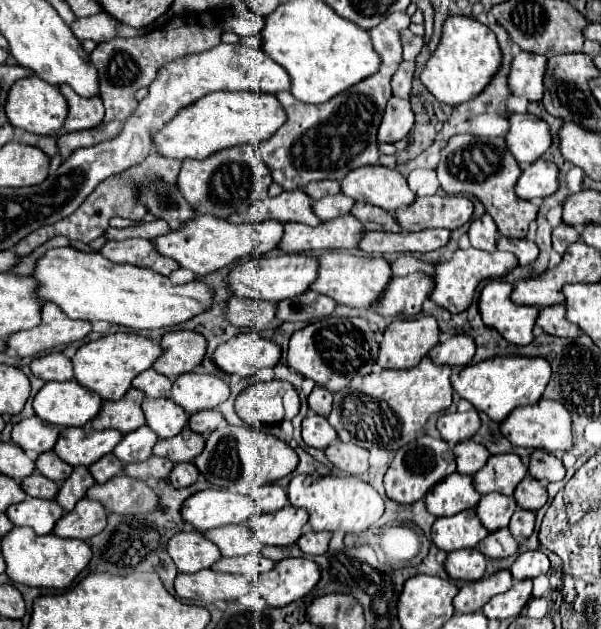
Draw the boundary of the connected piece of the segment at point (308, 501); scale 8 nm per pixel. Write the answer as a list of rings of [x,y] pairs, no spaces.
[[[297,475],[291,479],[287,487],[289,503],[295,507],[305,507],[309,513],[309,525],[315,531],[343,531],[343,533],[363,533],[383,515],[383,499],[375,487],[361,481],[359,477],[313,477],[313,475]]]

